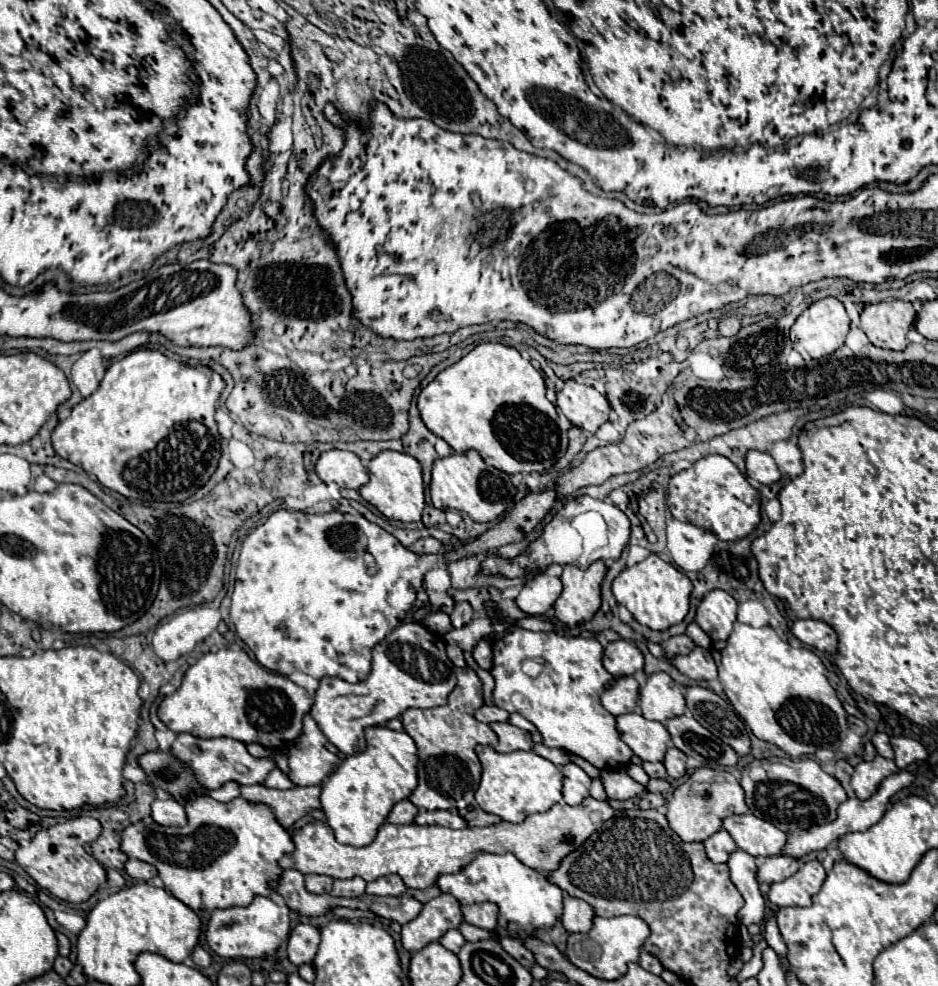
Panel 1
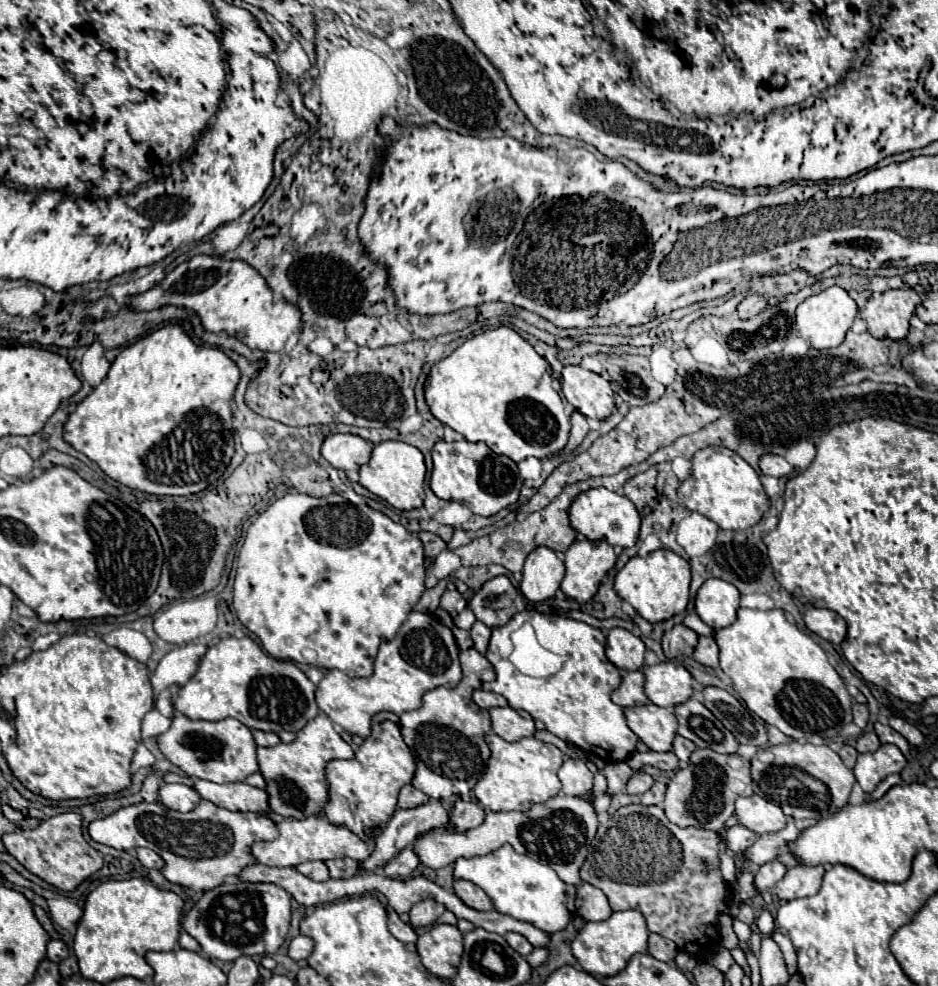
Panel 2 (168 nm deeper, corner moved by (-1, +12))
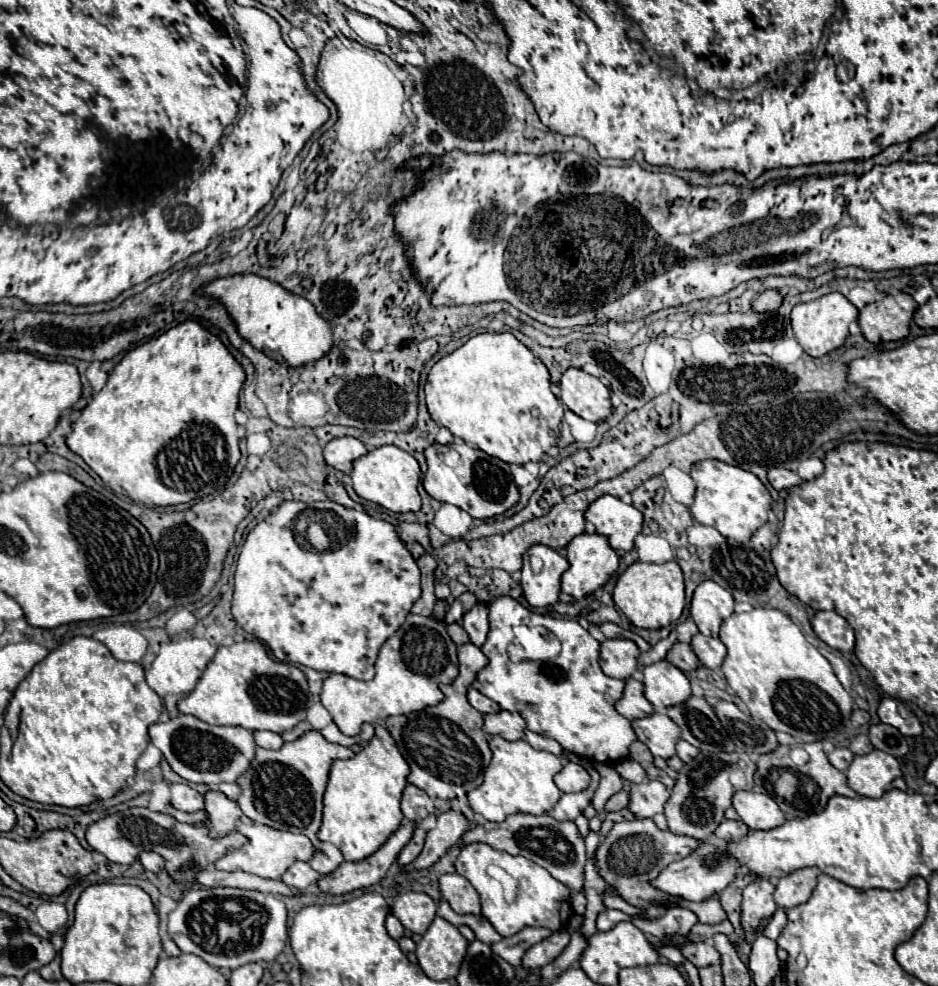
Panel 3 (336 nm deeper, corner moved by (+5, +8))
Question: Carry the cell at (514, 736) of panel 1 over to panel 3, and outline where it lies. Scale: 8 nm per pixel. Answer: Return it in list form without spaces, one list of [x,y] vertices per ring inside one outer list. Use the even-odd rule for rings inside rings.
[[[499,711],[493,715],[485,715],[483,731],[489,735],[501,735],[507,741],[517,741],[517,739],[523,739],[525,727],[527,727],[525,719],[519,713]]]

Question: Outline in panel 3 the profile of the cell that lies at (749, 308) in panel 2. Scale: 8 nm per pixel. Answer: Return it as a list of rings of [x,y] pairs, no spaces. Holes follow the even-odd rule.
[[[775,289],[763,291],[755,301],[753,301],[753,311],[757,313],[765,313],[765,311],[775,311],[777,307],[781,307],[783,303],[783,295]]]

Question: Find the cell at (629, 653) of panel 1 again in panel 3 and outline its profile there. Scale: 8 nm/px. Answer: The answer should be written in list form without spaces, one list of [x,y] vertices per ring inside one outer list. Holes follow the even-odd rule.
[[[607,639],[601,643],[601,669],[615,679],[627,679],[637,669],[639,647],[631,639]]]

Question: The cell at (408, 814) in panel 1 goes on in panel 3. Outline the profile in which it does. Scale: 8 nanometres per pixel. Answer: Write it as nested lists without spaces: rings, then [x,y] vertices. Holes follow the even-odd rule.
[[[407,785],[403,791],[403,799],[401,799],[401,811],[407,819],[421,823],[427,815],[435,813],[429,795],[425,795],[425,791],[421,791],[419,787]]]

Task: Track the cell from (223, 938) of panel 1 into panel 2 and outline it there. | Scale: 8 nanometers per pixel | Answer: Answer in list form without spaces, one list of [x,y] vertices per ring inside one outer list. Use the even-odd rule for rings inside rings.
[[[229,879],[219,887],[205,891],[195,907],[183,917],[183,929],[197,939],[201,949],[221,961],[235,961],[241,955],[275,953],[289,931],[291,895],[273,883],[249,883]]]

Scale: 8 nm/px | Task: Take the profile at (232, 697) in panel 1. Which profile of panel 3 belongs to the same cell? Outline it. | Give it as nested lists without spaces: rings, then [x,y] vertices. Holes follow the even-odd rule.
[[[243,641],[219,647],[197,687],[179,701],[179,711],[195,715],[209,725],[231,725],[249,731],[291,731],[305,719],[309,685],[295,665],[275,661],[261,641]]]

